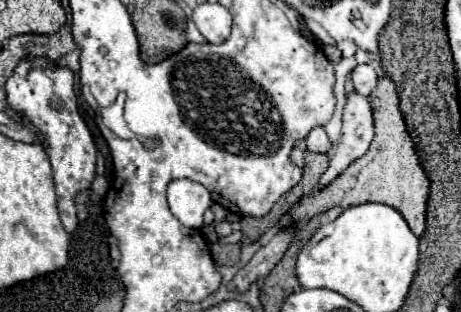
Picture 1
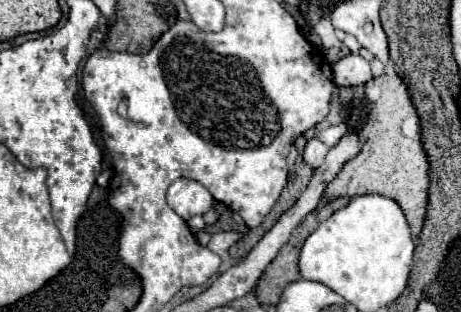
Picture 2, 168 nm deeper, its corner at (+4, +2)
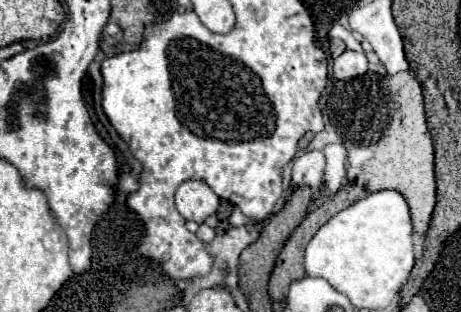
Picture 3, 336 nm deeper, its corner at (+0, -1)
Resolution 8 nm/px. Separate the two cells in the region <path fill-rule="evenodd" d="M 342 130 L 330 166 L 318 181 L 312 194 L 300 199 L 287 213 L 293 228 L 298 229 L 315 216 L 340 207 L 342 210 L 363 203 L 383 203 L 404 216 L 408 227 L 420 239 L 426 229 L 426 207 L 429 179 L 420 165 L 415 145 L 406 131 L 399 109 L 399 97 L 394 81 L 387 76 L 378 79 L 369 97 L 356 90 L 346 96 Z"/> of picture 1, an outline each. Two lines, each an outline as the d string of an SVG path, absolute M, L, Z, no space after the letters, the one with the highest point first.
M387 76L378 79L369 95L372 103L375 132L368 151L350 163L332 183L324 188L315 188L312 194L300 199L287 213L293 228L298 229L315 216L340 207L342 210L363 203L383 203L404 216L408 227L420 239L426 229L426 207L429 197L429 179L420 165L415 145L406 131L406 124L399 109L399 97L394 81Z
M356 90L348 94L343 107L342 122L340 140L335 144L330 166L318 181L319 188L332 183L350 163L363 157L370 148L375 125L369 97L360 95Z

